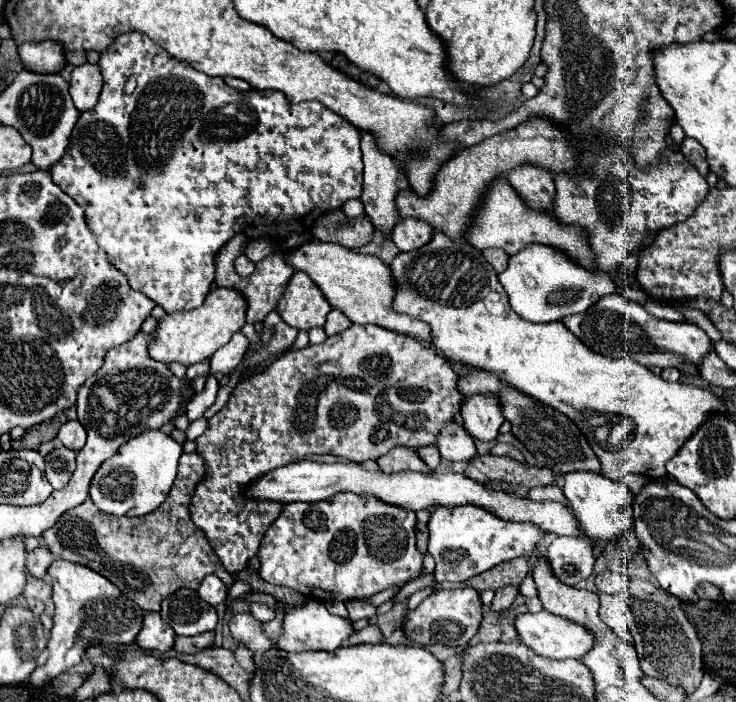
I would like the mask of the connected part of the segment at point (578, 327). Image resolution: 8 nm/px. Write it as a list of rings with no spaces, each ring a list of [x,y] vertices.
[[[614,292],[610,296],[600,298],[596,304],[592,304],[586,312],[572,314],[562,318],[562,324],[590,350],[604,354],[604,356],[614,356],[622,358],[628,356],[644,366],[674,366],[686,376],[696,376],[698,374],[698,362],[706,352],[712,350],[712,342],[708,334],[698,328],[696,324],[688,322],[670,322],[670,320],[660,320],[646,312],[646,308],[638,302],[628,300],[622,292]]]

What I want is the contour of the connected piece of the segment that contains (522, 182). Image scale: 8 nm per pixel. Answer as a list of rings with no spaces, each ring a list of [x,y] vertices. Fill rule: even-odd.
[[[522,164],[512,168],[506,178],[518,190],[526,204],[538,210],[552,210],[552,200],[556,194],[552,172],[534,164]]]

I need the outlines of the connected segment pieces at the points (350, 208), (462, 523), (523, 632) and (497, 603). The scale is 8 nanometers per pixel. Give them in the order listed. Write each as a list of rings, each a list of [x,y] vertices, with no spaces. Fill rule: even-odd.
[[[356,198],[356,200],[350,200],[344,204],[342,212],[348,216],[348,218],[354,218],[354,216],[362,216],[364,214],[364,208],[362,208],[362,202]]]
[[[458,506],[458,508],[434,508],[428,520],[428,554],[436,562],[434,570],[434,582],[428,588],[422,588],[414,592],[408,598],[408,612],[414,610],[422,600],[426,600],[436,584],[442,584],[446,580],[450,582],[466,582],[470,578],[470,570],[480,570],[474,572],[482,574],[496,564],[504,560],[512,560],[518,556],[532,556],[536,554],[538,542],[542,538],[542,532],[536,528],[530,528],[530,524],[506,524],[496,520],[496,516],[490,516],[484,508],[474,508],[474,506]]]
[[[542,610],[538,614],[518,616],[516,618],[516,628],[518,628],[522,644],[526,644],[536,654],[546,656],[546,658],[556,658],[556,660],[576,658],[576,660],[582,660],[582,656],[586,652],[590,652],[592,646],[594,646],[594,632],[592,630],[588,630],[582,624],[576,624],[576,622],[572,622],[568,618],[554,616],[554,614],[546,612],[546,610]]]
[[[500,588],[500,590],[496,590],[496,596],[492,600],[492,610],[498,612],[498,614],[504,612],[516,596],[518,596],[518,588]]]

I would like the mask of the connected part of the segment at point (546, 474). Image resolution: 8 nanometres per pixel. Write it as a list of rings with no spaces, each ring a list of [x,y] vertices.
[[[476,454],[464,472],[472,480],[480,480],[484,484],[496,480],[496,482],[508,482],[508,484],[524,484],[528,488],[536,484],[554,484],[554,476],[550,468],[534,468],[520,464],[512,458],[504,456],[492,456],[492,454]]]

